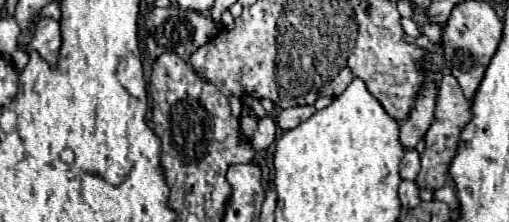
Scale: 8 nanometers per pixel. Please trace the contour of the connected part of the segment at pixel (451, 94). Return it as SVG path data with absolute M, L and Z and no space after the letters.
M443 76L441 84L439 84L439 98L437 98L437 108L435 108L435 120L427 132L425 138L425 156L421 158L421 172L417 176L417 186L419 188L429 188L429 190L437 190L441 188L449 176L447 176L447 168L451 158L457 152L457 142L459 142L459 132L461 128L469 122L471 112L469 112L469 102L465 100L461 86L457 84L457 80L453 76Z

